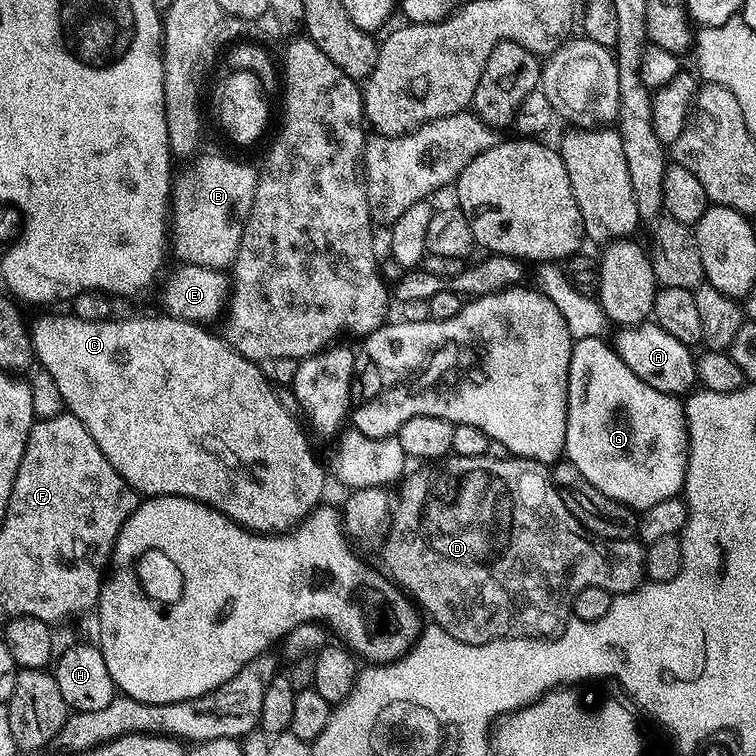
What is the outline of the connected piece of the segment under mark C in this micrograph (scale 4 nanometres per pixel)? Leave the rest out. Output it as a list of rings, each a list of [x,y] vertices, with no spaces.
[[[71,314],[65,316],[40,316],[30,324],[32,350],[39,367],[44,368],[58,385],[64,399],[64,407],[74,418],[86,426],[90,438],[98,442],[98,450],[106,454],[106,462],[122,474],[122,478],[141,497],[185,496],[208,504],[223,516],[228,516],[236,524],[241,524],[249,532],[257,534],[285,534],[292,532],[311,517],[315,508],[321,507],[324,496],[324,468],[318,457],[312,453],[312,444],[304,433],[305,425],[299,419],[286,414],[278,402],[276,389],[271,379],[264,374],[261,365],[247,360],[241,352],[236,352],[223,335],[215,336],[207,327],[191,324],[167,314],[160,316],[132,316],[129,320],[103,320],[102,322],[82,322],[82,318]]]

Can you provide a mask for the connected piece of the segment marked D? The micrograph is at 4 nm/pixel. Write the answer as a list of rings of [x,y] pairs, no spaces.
[[[455,454],[439,461],[435,466],[424,466],[421,472],[409,471],[403,477],[404,493],[394,508],[394,519],[390,525],[386,541],[383,543],[384,564],[388,567],[387,575],[405,593],[408,593],[426,613],[431,623],[438,625],[446,634],[450,634],[458,642],[467,644],[485,644],[495,640],[509,640],[510,638],[530,638],[531,640],[543,640],[551,638],[564,631],[564,625],[572,616],[572,603],[582,590],[590,586],[598,586],[602,590],[613,594],[622,592],[634,592],[641,584],[645,583],[646,552],[645,545],[639,539],[631,540],[603,540],[600,536],[593,536],[587,532],[566,510],[566,502],[558,494],[558,490],[552,481],[552,473],[545,465],[536,460],[521,460],[513,458],[490,458],[479,456],[478,458],[462,458]]]

